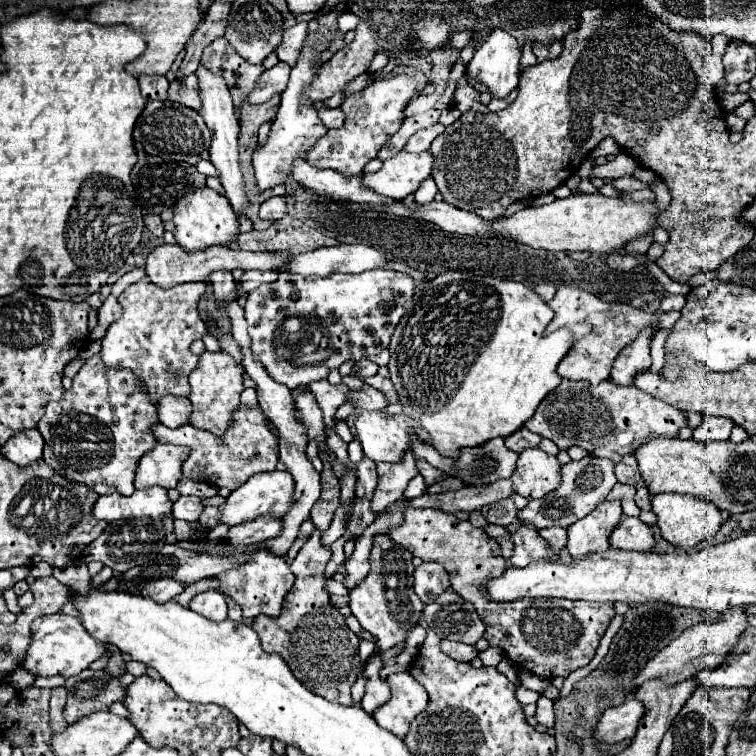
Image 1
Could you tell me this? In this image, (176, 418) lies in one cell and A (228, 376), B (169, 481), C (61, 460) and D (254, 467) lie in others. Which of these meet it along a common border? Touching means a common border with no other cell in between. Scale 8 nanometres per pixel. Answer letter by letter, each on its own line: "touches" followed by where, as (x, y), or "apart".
A: touches (191, 410)
B: apart
C: touches (157, 413)
D: touches (172, 427)

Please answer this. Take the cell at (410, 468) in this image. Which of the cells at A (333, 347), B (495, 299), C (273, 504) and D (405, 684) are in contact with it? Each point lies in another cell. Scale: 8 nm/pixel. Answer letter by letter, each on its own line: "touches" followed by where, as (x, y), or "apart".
A: apart
B: touches (394, 461)
C: apart
D: apart

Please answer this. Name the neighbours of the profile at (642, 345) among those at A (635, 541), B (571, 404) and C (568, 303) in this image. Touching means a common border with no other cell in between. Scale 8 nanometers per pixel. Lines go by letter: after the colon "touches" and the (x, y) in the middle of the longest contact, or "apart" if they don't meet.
A: apart
B: touches (620, 385)
C: touches (625, 348)

